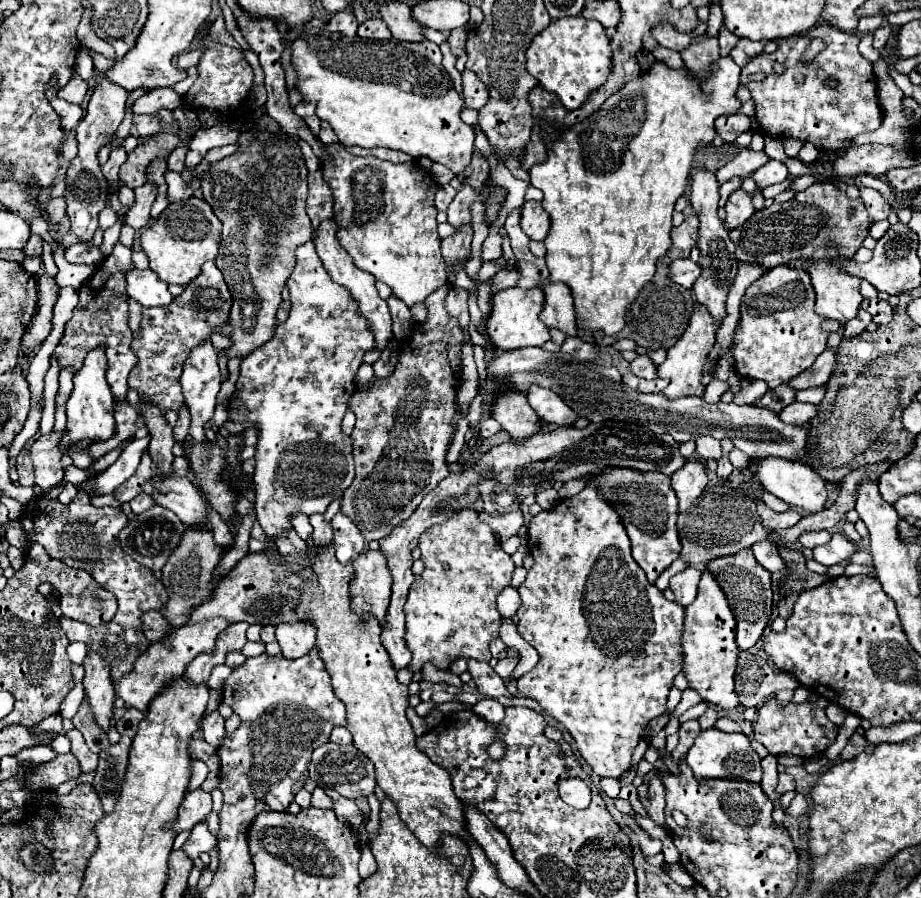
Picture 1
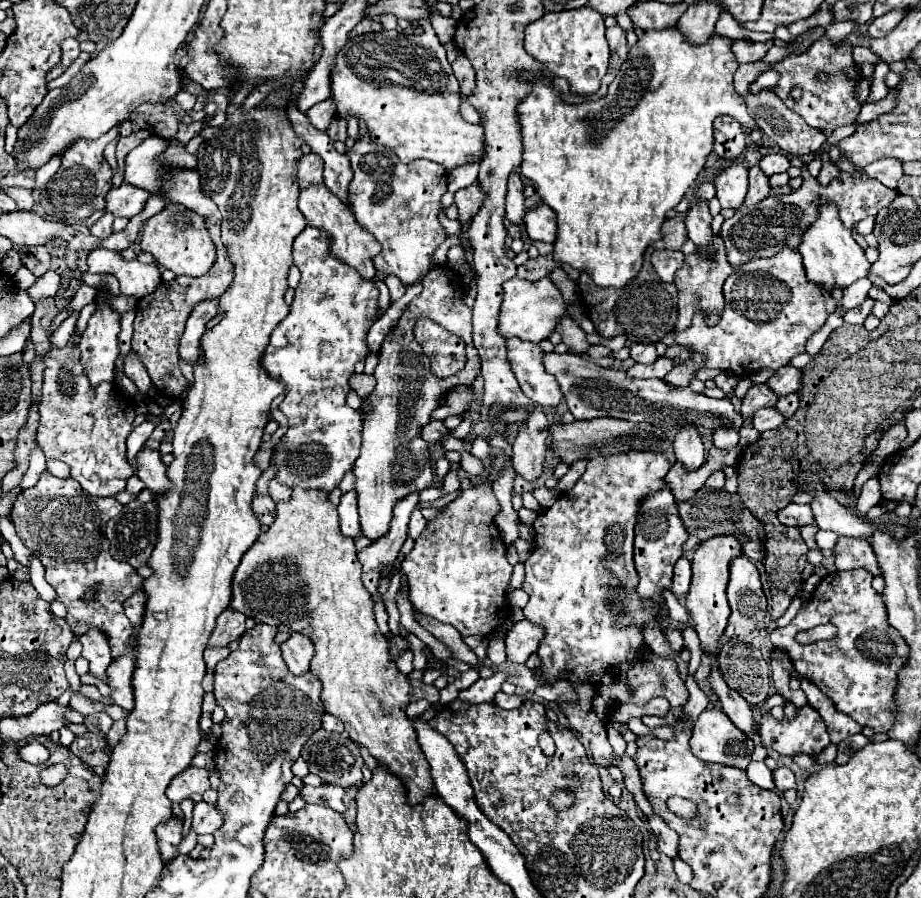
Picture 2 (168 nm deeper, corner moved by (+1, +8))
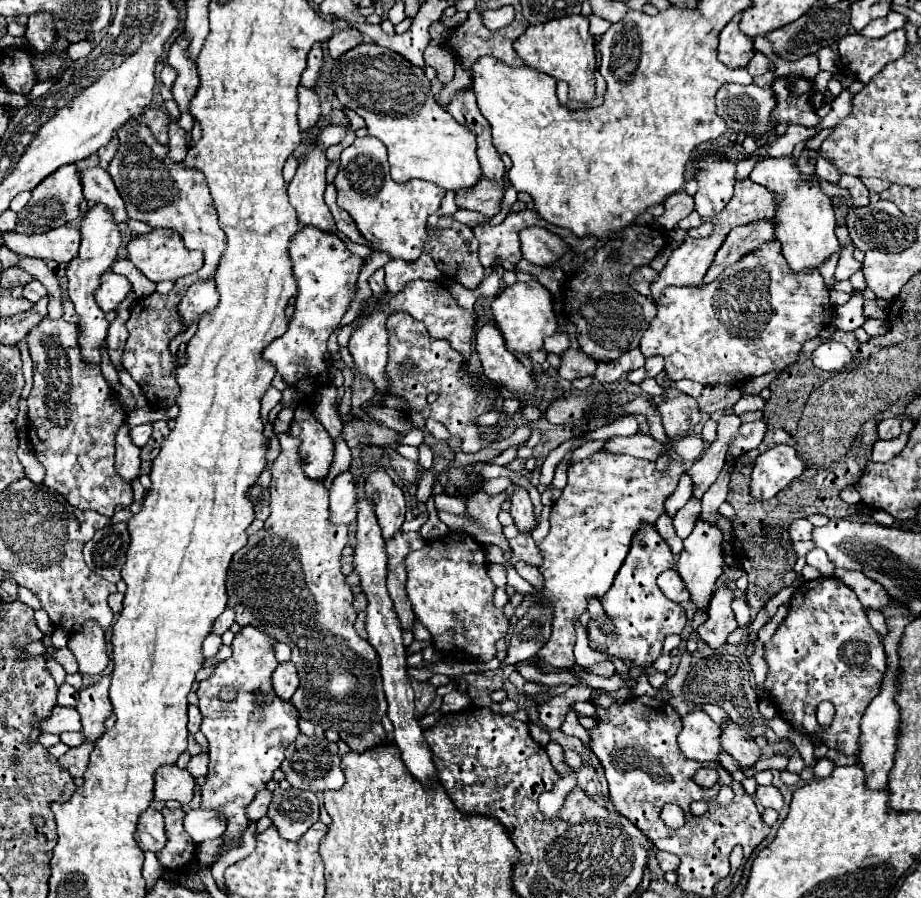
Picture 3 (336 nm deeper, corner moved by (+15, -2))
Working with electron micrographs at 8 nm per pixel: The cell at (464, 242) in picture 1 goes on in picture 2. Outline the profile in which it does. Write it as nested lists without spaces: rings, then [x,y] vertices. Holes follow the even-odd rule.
[[[478,183],[470,185],[470,187],[464,187],[464,189],[458,189],[454,193],[454,205],[458,207],[458,223],[460,225],[466,225],[472,217],[474,217],[474,211],[478,211],[478,207],[482,205],[482,189],[478,187]]]

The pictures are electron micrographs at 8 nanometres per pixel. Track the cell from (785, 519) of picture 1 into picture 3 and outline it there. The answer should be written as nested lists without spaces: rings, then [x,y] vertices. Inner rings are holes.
[[[798,519],[790,527],[790,539],[792,541],[808,541],[808,539],[812,539],[812,529],[814,529],[814,525],[808,519]]]

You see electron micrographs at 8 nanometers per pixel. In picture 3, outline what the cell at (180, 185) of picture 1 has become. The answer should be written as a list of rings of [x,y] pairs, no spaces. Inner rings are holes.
[[[94,167],[94,169],[82,169],[80,171],[80,181],[82,181],[82,191],[84,197],[90,205],[102,203],[108,205],[108,209],[114,213],[114,219],[122,223],[126,219],[124,213],[124,203],[120,201],[118,189],[106,169]]]

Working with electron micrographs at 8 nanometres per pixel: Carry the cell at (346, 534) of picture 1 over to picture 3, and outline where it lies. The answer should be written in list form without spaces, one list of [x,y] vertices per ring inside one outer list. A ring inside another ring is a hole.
[[[350,471],[334,477],[330,487],[330,521],[350,525],[356,519],[356,481]]]

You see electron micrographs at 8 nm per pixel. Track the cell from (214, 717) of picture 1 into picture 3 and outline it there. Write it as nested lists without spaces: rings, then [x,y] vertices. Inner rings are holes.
[[[190,705],[190,709],[188,709],[188,731],[190,731],[190,735],[200,731],[200,723],[202,723],[200,709],[196,705]]]

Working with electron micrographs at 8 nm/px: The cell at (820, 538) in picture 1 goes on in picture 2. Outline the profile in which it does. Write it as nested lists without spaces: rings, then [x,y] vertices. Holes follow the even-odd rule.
[[[818,531],[816,533],[816,545],[820,549],[832,549],[834,543],[836,543],[836,539],[838,539],[838,535],[834,535],[832,531]]]

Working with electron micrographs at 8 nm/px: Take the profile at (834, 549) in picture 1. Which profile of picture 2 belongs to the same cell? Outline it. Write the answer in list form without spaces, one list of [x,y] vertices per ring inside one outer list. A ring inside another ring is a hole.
[[[838,537],[832,553],[834,553],[834,565],[838,571],[850,571],[850,569],[862,567],[862,569],[870,571],[872,575],[880,573],[876,555],[866,539]]]

